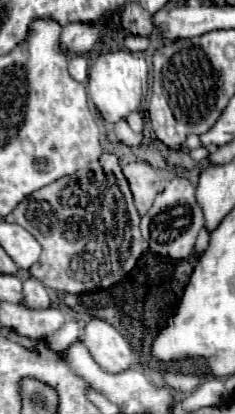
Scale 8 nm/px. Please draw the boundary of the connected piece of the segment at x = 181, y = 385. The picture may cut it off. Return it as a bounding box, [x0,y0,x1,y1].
[163,372,199,394]

